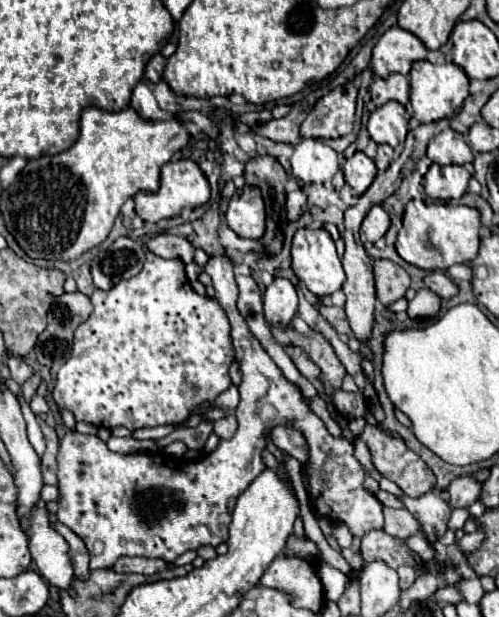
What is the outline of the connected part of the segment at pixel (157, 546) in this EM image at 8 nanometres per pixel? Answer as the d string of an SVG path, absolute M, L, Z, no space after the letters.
M213 256L209 258L207 266L203 266L211 278L215 288L215 300L225 310L231 322L231 338L235 346L235 356L239 360L241 370L241 384L239 394L241 402L237 406L237 420L239 428L233 438L221 440L217 450L207 454L205 458L181 462L177 464L177 472L171 472L171 458L167 460L163 454L117 454L107 448L107 444L99 436L67 432L61 440L57 464L59 464L59 512L57 518L61 524L69 526L89 548L91 570L109 570L117 558L121 556L145 556L145 558L161 558L165 562L173 562L187 550L197 550L199 546L219 546L227 542L227 532L231 524L231 512L235 508L235 500L241 492L247 490L251 480L265 470L263 464L263 450L267 446L267 436L273 430L273 424L297 428L303 432L307 446L309 446L309 460L303 464L301 476L303 486L307 488L311 508L317 518L327 518L331 524L343 522L351 530L353 536L365 536L373 528L383 528L383 506L379 500L363 488L365 472L355 462L353 444L347 438L335 438L329 434L325 424L317 414L311 412L309 404L305 402L301 390L291 384L281 368L271 360L271 356L263 350L261 342L249 332L247 322L237 310L239 290L233 276L233 266L227 256Z

